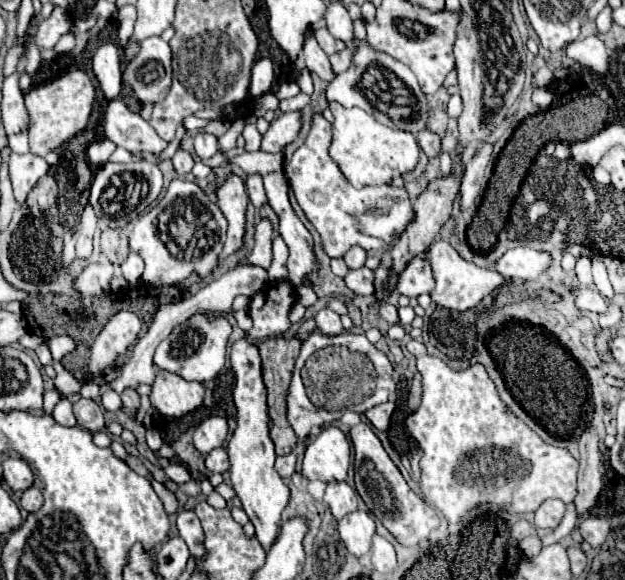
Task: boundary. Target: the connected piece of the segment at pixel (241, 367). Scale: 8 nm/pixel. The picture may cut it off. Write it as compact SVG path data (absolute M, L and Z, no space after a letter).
M241 339L233 345L231 349L231 367L235 373L235 389L233 389L233 401L237 407L237 429L231 437L231 441L227 443L227 453L229 453L229 473L231 473L231 483L233 489L237 493L237 497L243 503L245 513L249 515L249 521L255 525L255 533L259 543L265 547L265 551L271 549L271 545L275 543L275 539L279 537L279 525L281 525L281 515L289 503L289 487L287 483L279 477L279 473L275 471L275 451L273 451L273 443L269 439L269 415L267 415L267 391L263 385L263 377L261 377L261 357L257 355L257 347L249 347L247 339Z

